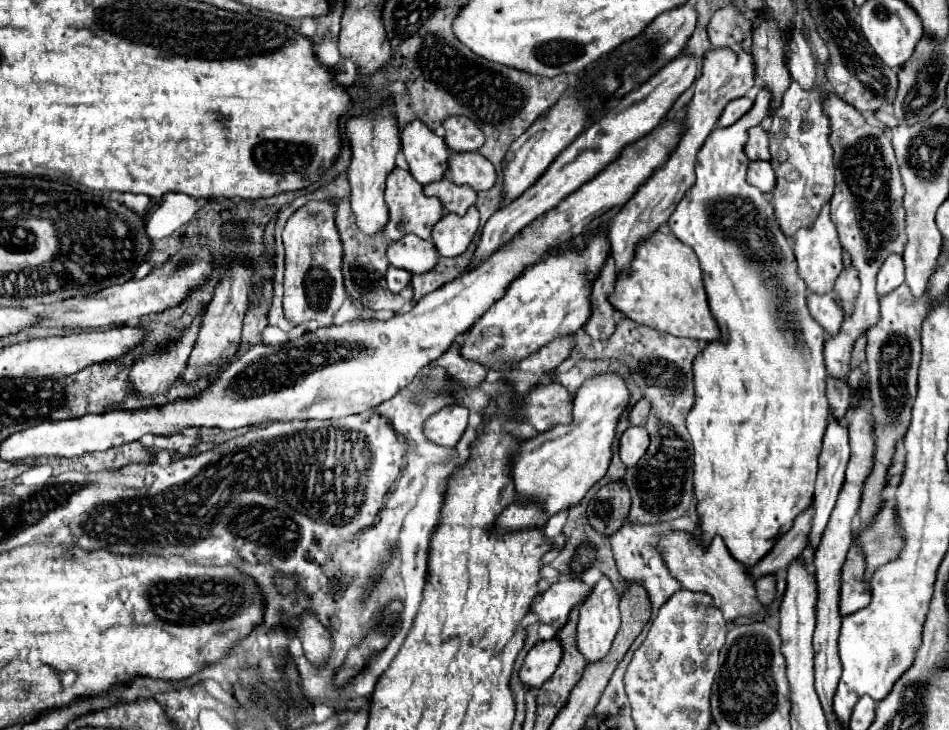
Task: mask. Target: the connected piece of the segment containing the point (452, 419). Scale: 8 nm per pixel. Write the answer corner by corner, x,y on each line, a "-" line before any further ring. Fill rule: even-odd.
460,404
444,406
440,412
432,414
424,424
424,434
430,442
438,446
456,446
460,436
468,426
468,408

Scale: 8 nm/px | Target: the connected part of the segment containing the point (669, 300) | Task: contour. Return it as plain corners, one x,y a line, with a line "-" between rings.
660,230
650,234
650,238
636,244
636,252
630,262
630,268
616,274
614,292
608,294
608,302
612,302
612,306
616,310
620,310
626,318
634,320
636,324
650,326
650,328
656,328
666,334
696,338
696,340
704,340
704,342
712,342
712,338
720,336
716,320
712,318
710,308
708,308
706,292
702,286
702,270
698,266
698,258
696,258
694,250
688,248
686,244
682,244
672,234
662,234

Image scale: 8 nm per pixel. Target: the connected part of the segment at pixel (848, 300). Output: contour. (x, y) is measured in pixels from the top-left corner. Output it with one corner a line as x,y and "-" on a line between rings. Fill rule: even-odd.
850,266
848,270
844,270
836,284
834,284
834,292
838,294
840,302
842,302
842,308
844,308
844,316
848,318
848,314
852,314
854,310
854,302
856,302
856,294
860,290
860,282
858,282
858,276
856,276
856,270

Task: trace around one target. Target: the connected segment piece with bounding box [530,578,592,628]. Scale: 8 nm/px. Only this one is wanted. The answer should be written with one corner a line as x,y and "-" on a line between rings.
564,578
544,590
530,606
532,614
538,614
542,624
562,628
568,620
572,606
582,602
590,594
590,586
578,578

